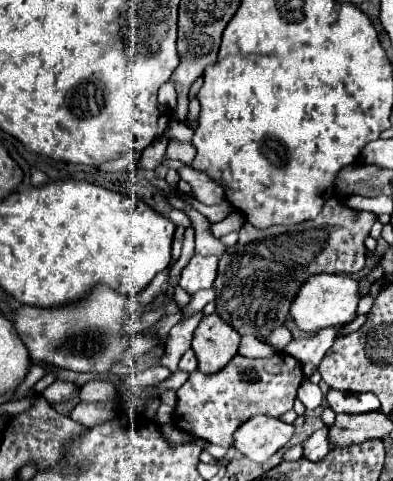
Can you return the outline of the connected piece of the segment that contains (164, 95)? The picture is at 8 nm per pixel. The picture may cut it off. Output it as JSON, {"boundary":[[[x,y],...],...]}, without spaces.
{"boundary":[[[167,81],[167,83],[159,89],[159,103],[165,105],[165,107],[169,107],[169,109],[173,109],[173,107],[177,105],[177,91],[175,91],[175,87],[173,87],[171,81]]]}

